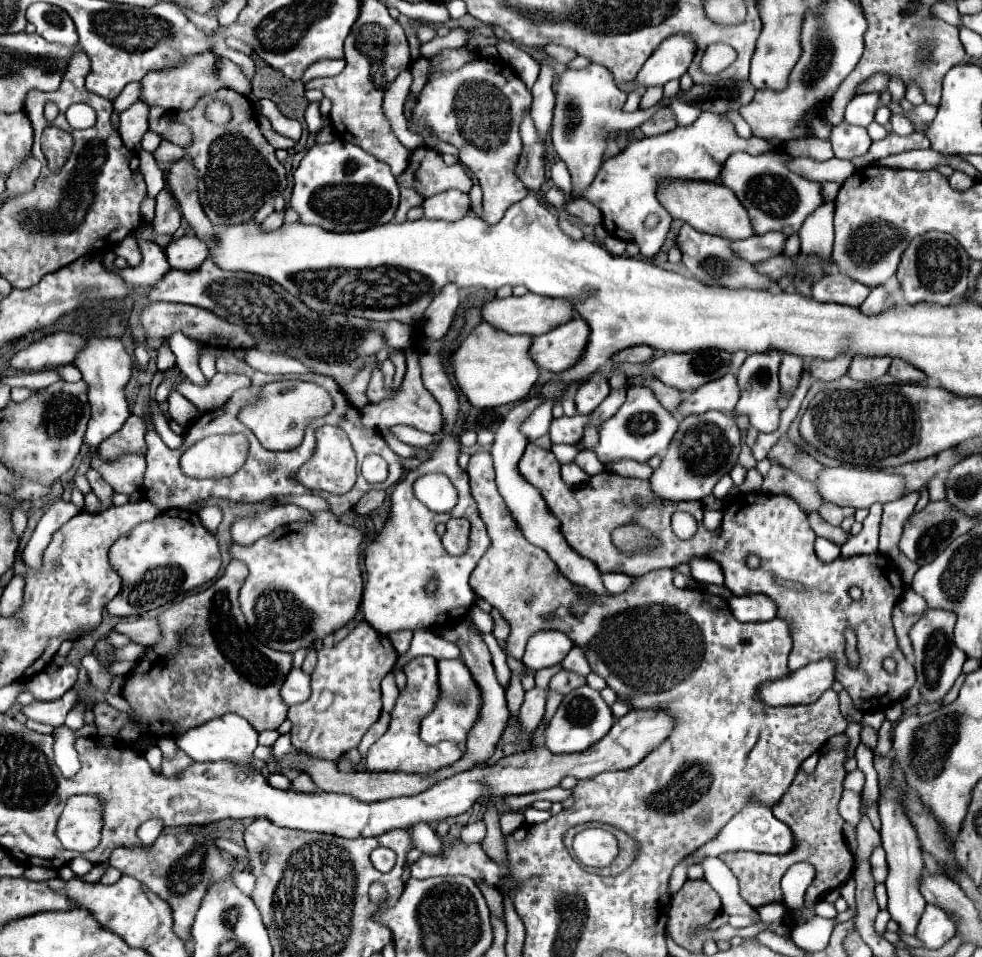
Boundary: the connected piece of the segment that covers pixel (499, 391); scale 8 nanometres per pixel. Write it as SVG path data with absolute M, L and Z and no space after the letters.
M482 322L478 324L456 348L456 352L450 356L450 368L452 374L470 402L470 406L484 410L484 408L496 408L510 402L524 400L532 386L536 384L540 370L528 356L530 336L510 336L494 330L490 324Z

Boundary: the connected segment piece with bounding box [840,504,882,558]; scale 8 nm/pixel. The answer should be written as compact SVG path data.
M872 504L870 514L864 520L864 528L860 534L850 536L850 540L842 546L842 558L856 554L876 554L878 552L878 528L880 528L882 504Z

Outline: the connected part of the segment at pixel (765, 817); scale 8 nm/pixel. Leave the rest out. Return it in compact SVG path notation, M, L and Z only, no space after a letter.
M748 804L742 812L738 812L726 826L724 830L710 840L708 844L704 844L702 848L698 848L694 854L690 854L683 864L677 865L671 875L669 882L670 896L675 895L687 880L686 866L696 864L698 860L706 858L706 856L720 856L722 852L732 852L732 850L752 850L752 852L764 852L764 854L788 854L794 848L794 836L790 832L790 828L780 822L778 818L774 818L772 808L768 806L758 806L758 804Z

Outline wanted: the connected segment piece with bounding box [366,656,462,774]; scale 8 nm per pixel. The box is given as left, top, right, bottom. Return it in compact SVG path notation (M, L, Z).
M416 656L404 666L406 674L406 686L400 690L400 696L390 712L390 726L382 738L376 740L376 744L368 750L366 756L366 768L368 770L390 770L390 772L436 772L444 766L454 764L462 752L458 750L456 744L442 742L436 746L422 744L418 736L418 724L430 708L434 708L434 700L438 700L438 670L436 670L436 660L432 656Z

